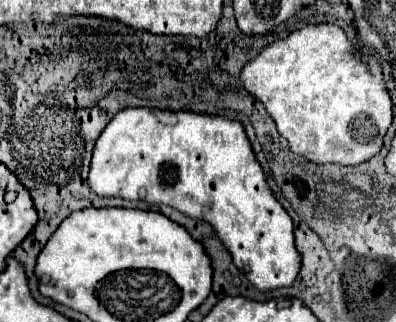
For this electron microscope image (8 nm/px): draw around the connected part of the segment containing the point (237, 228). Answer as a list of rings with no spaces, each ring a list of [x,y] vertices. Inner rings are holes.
[[[128,107],[114,115],[94,145],[88,183],[100,197],[144,199],[148,203],[164,203],[180,213],[208,221],[226,249],[234,265],[246,273],[246,279],[260,291],[290,287],[300,271],[302,257],[294,245],[294,227],[290,215],[272,195],[266,175],[250,147],[240,121],[224,115],[192,113],[192,111],[160,111],[152,107]]]

